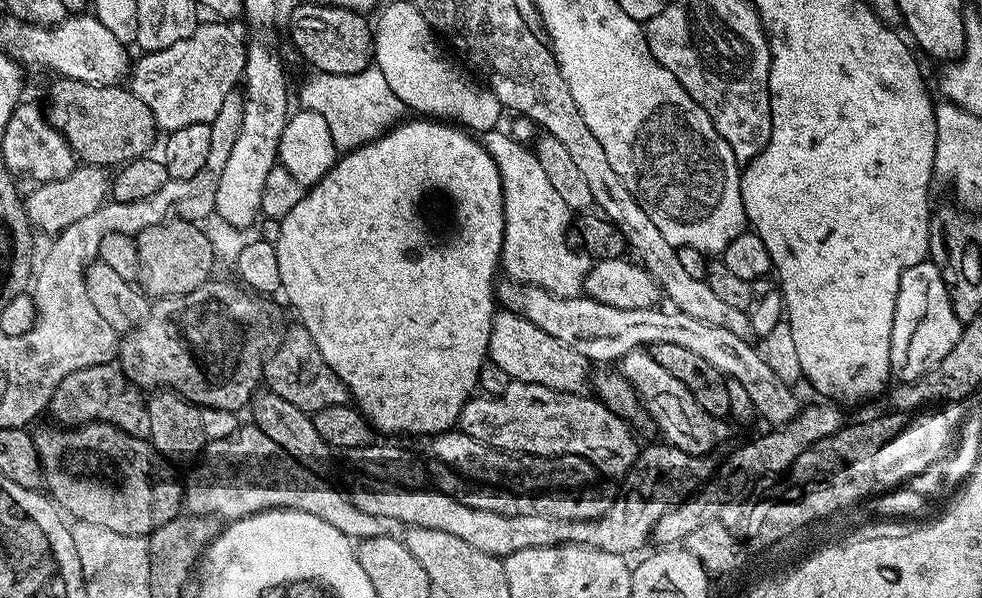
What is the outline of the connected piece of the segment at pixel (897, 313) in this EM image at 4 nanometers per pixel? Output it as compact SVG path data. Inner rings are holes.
M931 259L921 264L911 264L904 269L898 286L898 302L894 306L894 326L890 330L890 364L892 376L897 381L907 382L922 378L958 342L962 331L962 322L954 314L952 296L948 293L946 282L940 273L940 267Z

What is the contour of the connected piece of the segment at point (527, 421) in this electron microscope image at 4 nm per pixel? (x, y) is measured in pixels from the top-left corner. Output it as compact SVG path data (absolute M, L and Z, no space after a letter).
M521 380L509 382L505 389L496 395L473 395L472 399L467 400L462 406L458 428L459 431L470 434L470 438L478 438L478 442L489 444L492 448L500 448L504 452L514 452L525 456L578 454L590 461L601 477L623 478L627 476L632 471L638 455L638 447L636 448L636 440L632 437L631 430L633 429L629 421L614 414L599 400L588 394L559 392L550 386L527 384Z

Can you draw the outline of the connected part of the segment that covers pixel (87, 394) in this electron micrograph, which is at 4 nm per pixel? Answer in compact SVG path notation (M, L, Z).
M103 364L102 366L86 366L84 370L74 370L72 374L66 374L66 378L62 378L62 382L58 382L58 386L52 394L50 413L52 412L53 416L51 416L51 419L60 426L79 426L103 422L113 424L115 428L129 432L132 436L148 440L150 421L147 414L147 404L145 393L137 388L132 381L127 380L119 367Z

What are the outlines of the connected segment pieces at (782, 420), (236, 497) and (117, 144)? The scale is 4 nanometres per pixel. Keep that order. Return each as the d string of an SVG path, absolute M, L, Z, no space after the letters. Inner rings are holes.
M504 278L495 285L496 299L509 312L516 312L534 322L538 330L546 330L550 338L558 338L578 354L582 354L596 366L612 366L624 359L626 354L651 346L658 342L671 342L698 354L710 362L727 379L736 380L745 387L753 411L762 416L771 427L781 428L791 422L800 411L802 404L794 394L795 389L778 378L770 368L765 355L731 330L702 322L690 314L671 306L657 306L642 310L618 310L618 306L606 306L583 294L559 296L550 294L533 284L521 284L519 280Z
M254 426L237 427L232 436L213 440L204 448L196 469L183 481L183 507L193 516L215 516L224 522L253 516L267 508L289 508L292 511L314 514L322 522L330 522L353 542L383 536L385 521L374 518L362 510L347 495L328 484L298 463L278 442L266 438L262 430Z
M56 78L53 81L52 89L48 92L46 118L66 138L77 161L85 165L119 166L128 160L145 155L151 149L148 147L155 142L156 136L158 140L158 129L154 116L150 114L150 106L146 106L142 98L135 96L131 88L114 84L91 84L63 78Z

